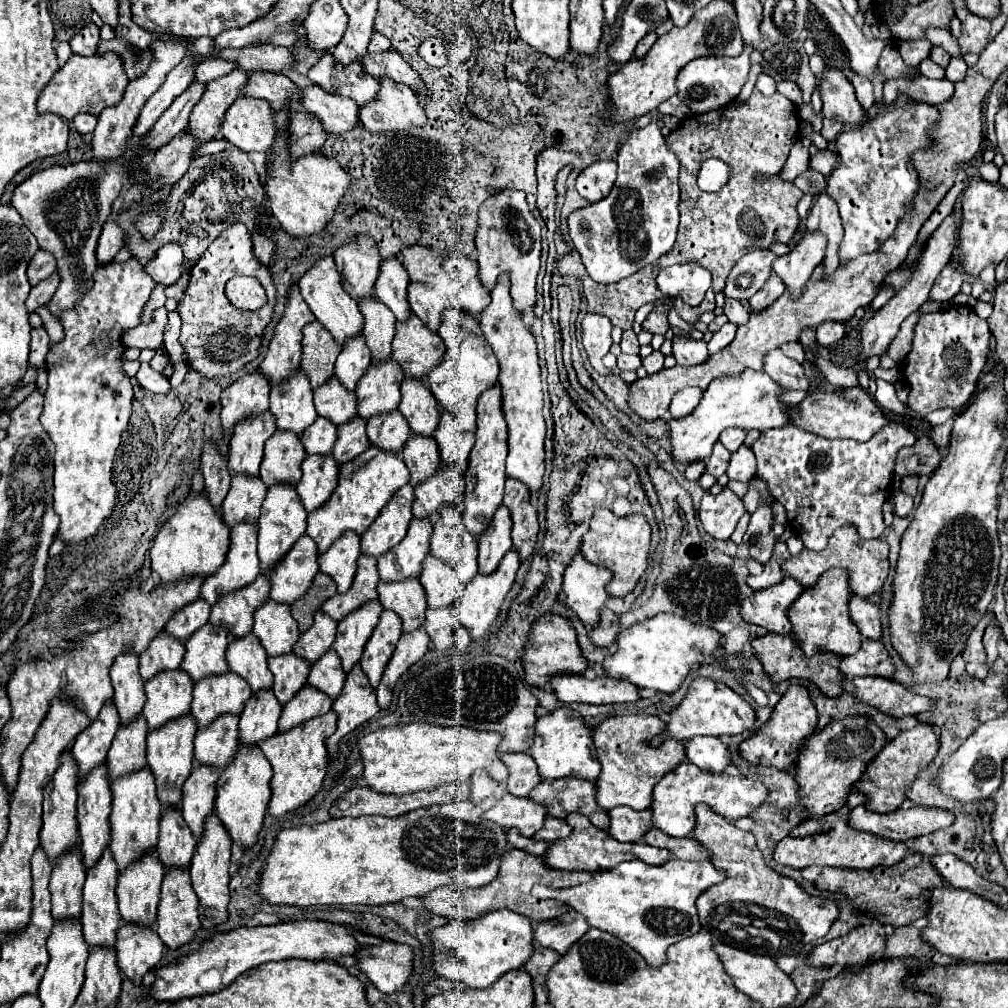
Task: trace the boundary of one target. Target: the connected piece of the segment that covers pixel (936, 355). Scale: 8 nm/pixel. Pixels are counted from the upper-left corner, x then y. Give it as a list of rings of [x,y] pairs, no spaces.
[[[951,305],[943,311],[937,313],[925,313],[919,317],[915,325],[915,337],[913,337],[913,347],[905,357],[903,371],[901,375],[905,377],[907,385],[911,387],[909,391],[909,409],[915,411],[917,415],[925,417],[931,411],[953,407],[959,411],[969,403],[973,393],[977,391],[977,379],[987,363],[989,357],[989,343],[991,343],[991,331],[985,319],[981,319],[973,307],[969,305]]]

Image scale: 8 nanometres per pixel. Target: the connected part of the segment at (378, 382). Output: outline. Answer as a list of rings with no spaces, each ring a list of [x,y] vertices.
[[[389,361],[385,367],[369,367],[369,375],[357,387],[357,413],[363,419],[391,413],[401,403],[401,367]]]

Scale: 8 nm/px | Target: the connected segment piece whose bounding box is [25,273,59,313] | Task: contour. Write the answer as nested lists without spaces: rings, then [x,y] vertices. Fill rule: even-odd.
[[[53,273],[51,277],[39,281],[35,287],[31,287],[29,297],[25,299],[25,309],[27,309],[29,313],[33,313],[39,305],[45,305],[45,303],[51,299],[53,291],[57,289],[57,285],[59,285],[59,275]]]

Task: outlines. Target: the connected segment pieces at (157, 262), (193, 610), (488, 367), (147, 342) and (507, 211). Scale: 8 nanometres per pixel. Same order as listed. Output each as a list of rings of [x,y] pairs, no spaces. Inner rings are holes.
[[[165,243],[153,261],[145,265],[145,273],[151,275],[151,279],[157,285],[173,285],[181,277],[181,267],[185,263],[185,255],[179,243]]]
[[[197,599],[189,607],[185,607],[185,611],[177,611],[177,615],[173,615],[173,619],[165,625],[165,631],[181,643],[187,643],[189,635],[193,635],[207,623],[209,611],[211,607],[203,599]]]
[[[455,307],[443,313],[443,323],[439,327],[439,337],[445,341],[445,359],[439,367],[435,367],[429,377],[429,389],[439,401],[443,411],[449,411],[457,417],[463,431],[475,431],[475,407],[477,399],[483,391],[495,387],[499,377],[499,363],[481,335],[479,321],[473,315],[465,315],[465,311],[457,311]]]
[[[159,307],[153,313],[153,319],[149,325],[139,325],[123,333],[123,345],[125,347],[149,347],[149,349],[159,349],[163,345],[163,327],[167,323],[167,309]]]
[[[501,191],[489,197],[479,209],[479,231],[477,231],[477,261],[479,279],[487,291],[495,289],[497,277],[507,273],[511,279],[511,297],[519,315],[535,307],[537,289],[535,277],[539,273],[541,257],[541,227],[531,215],[523,191]]]

